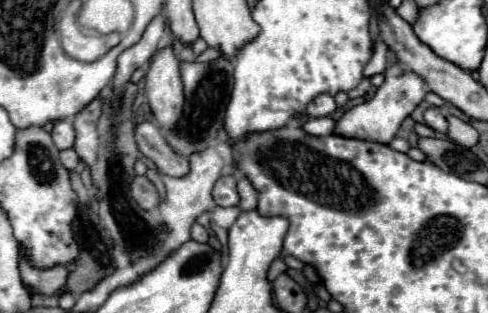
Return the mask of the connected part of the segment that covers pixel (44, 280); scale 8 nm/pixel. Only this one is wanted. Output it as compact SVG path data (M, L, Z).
M20 249L20 275L26 287L34 289L38 295L56 295L66 287L68 269L62 265L56 265L54 269L34 269Z

